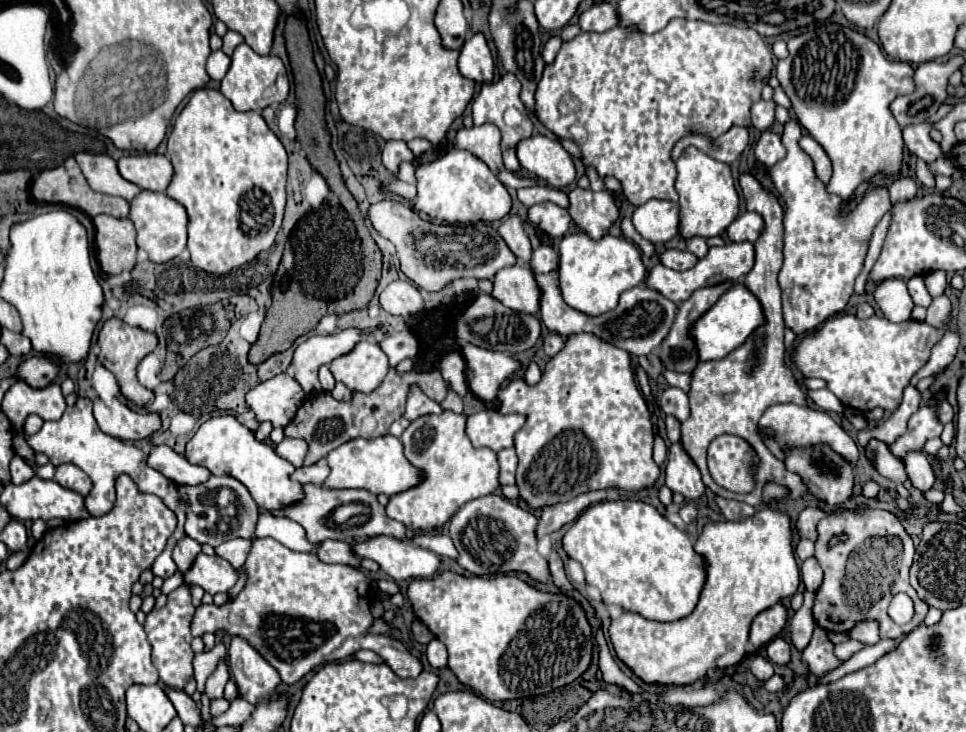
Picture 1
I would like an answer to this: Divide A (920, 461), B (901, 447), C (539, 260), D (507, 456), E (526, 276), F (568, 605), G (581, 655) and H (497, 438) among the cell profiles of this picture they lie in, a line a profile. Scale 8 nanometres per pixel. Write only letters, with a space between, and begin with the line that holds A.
A
B
C
D
E
F G
H

